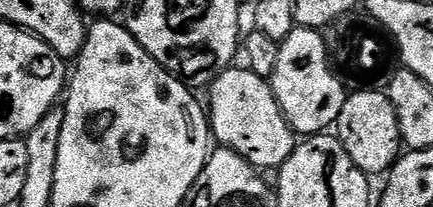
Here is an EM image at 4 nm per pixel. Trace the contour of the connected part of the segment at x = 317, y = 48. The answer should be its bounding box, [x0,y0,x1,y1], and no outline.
[268,26,348,138]

